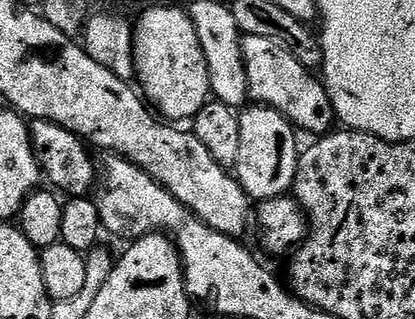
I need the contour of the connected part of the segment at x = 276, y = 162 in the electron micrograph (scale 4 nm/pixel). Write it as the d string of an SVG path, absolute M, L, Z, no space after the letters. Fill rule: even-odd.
M248 105L239 112L239 116L242 134L238 141L238 161L234 174L242 189L253 201L288 195L296 186L296 174L302 154L301 144L296 144L297 128L273 107Z

